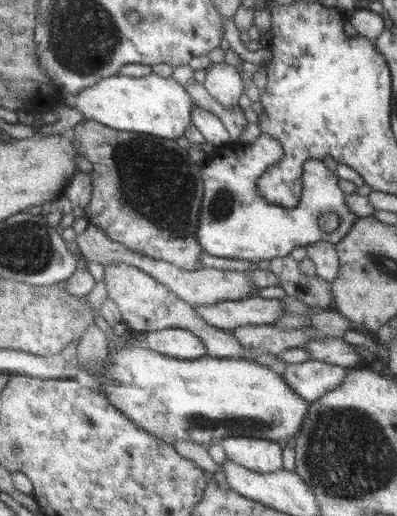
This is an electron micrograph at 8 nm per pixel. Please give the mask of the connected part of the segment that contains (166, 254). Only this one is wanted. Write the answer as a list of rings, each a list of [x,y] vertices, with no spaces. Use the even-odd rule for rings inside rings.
[[[89,120],[79,123],[73,134],[81,154],[94,164],[93,172],[90,173],[94,177],[94,196],[84,208],[84,216],[102,227],[112,240],[132,250],[153,259],[171,262],[187,271],[204,268],[200,256],[206,250],[199,240],[199,224],[206,186],[202,178],[202,165],[190,156],[190,147],[181,146],[176,139],[167,139],[154,133],[116,130]]]

